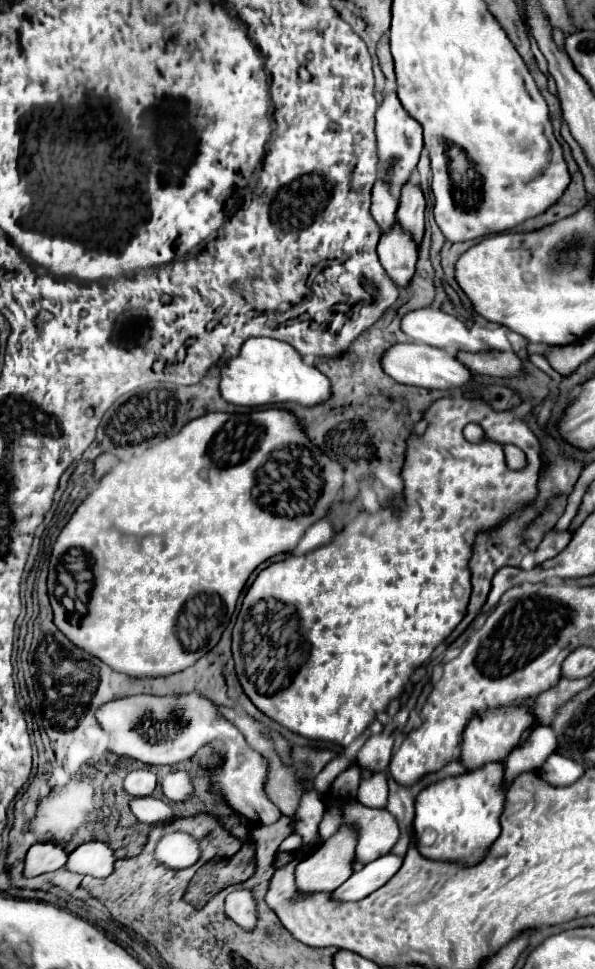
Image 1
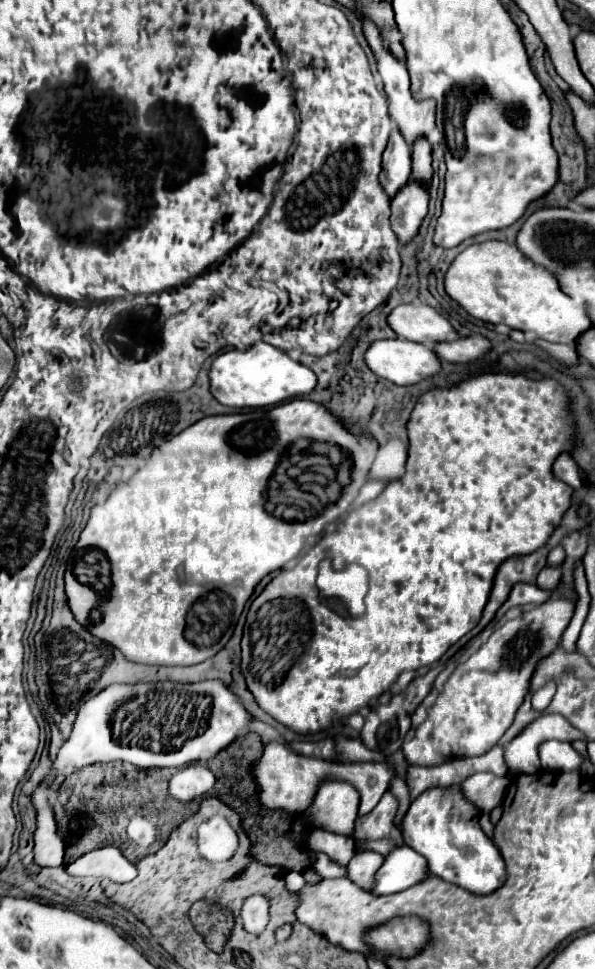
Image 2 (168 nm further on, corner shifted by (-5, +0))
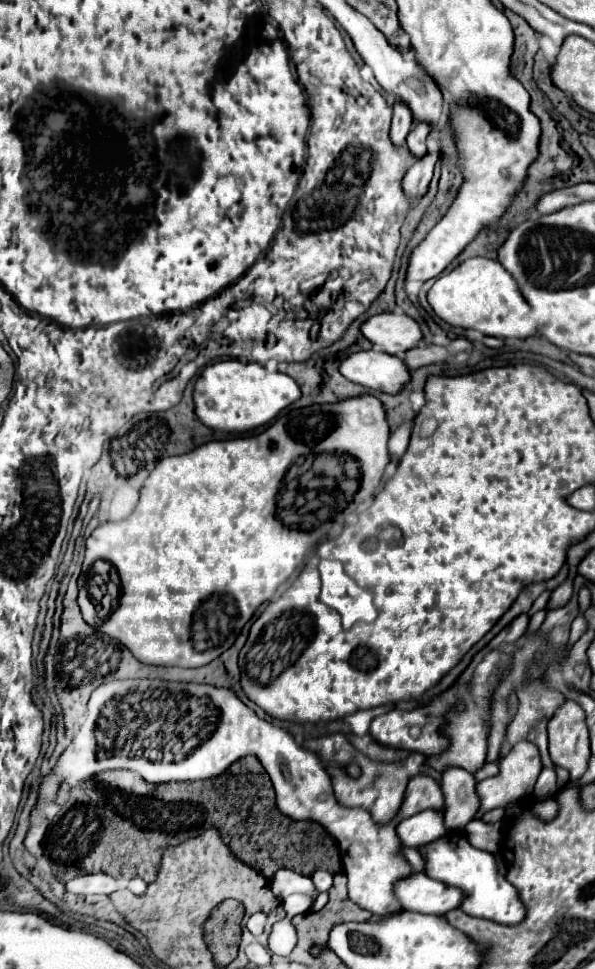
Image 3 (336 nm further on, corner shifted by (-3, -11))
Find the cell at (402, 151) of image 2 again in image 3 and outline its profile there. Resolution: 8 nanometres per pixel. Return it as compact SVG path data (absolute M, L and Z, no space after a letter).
M397 101L393 107L391 141L395 141L395 145L403 145L407 133L411 131L411 125L413 125L413 115L411 115L409 107L403 101Z

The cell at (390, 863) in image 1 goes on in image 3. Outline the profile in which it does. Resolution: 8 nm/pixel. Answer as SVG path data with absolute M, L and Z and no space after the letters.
M417 873L413 879L403 879L403 883L395 887L395 895L405 911L423 915L445 915L457 909L463 901L463 891L459 887L439 883L425 873Z

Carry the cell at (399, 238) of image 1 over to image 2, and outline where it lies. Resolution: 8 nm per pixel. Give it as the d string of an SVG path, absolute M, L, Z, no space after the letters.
M413 180L391 200L391 230L399 240L399 248L407 246L417 236L427 214L427 202L429 192Z

